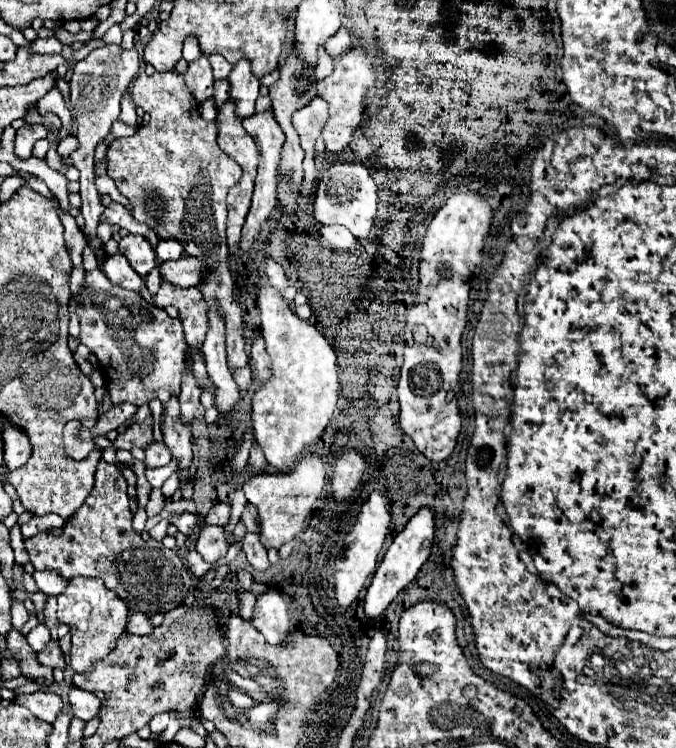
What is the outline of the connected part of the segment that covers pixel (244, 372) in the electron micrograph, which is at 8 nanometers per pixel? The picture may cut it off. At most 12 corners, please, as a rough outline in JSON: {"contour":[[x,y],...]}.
{"contour":[[248,367],[234,371],[240,391],[252,385],[252,371]]}

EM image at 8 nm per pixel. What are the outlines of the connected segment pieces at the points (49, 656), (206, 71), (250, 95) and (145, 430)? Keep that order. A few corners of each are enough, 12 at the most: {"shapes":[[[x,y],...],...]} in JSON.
{"shapes":[[[50,641],[38,653],[48,667],[64,667],[64,653],[58,641]],[[206,55],[188,65],[184,75],[198,101],[212,97],[214,75]],[[240,59],[230,81],[236,113],[254,111],[260,81],[248,59]],[[152,421],[132,423],[114,441],[116,449],[152,443]]]}

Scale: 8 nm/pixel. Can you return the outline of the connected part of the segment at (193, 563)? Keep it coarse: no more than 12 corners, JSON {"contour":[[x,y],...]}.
{"contour":[[188,549],[186,567],[204,577],[208,571],[224,564],[206,563],[196,549]]}

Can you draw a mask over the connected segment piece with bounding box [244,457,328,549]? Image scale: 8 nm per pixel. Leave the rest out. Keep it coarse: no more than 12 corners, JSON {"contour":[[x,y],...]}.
{"contour":[[318,457],[244,483],[260,543],[280,549],[314,511],[326,479]]}

